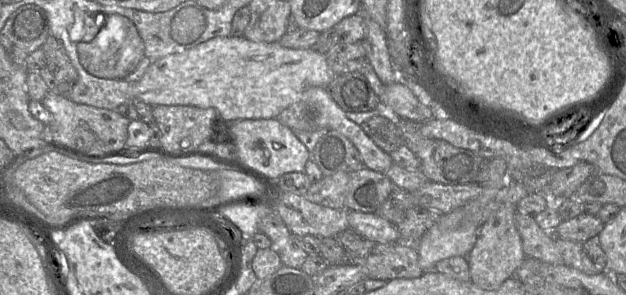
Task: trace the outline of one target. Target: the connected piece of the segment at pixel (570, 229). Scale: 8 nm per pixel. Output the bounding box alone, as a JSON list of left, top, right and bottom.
[549,213,605,243]

